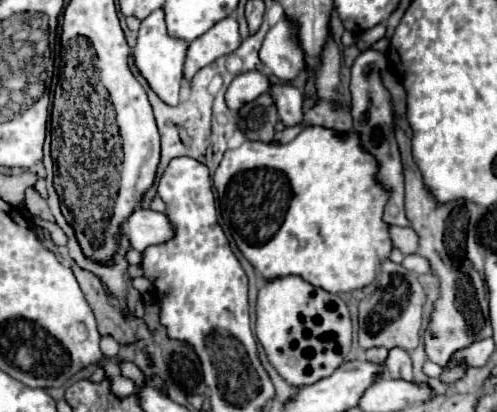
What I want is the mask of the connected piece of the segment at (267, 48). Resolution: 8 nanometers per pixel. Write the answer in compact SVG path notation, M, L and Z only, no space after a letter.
M284 16L274 28L268 30L260 48L262 64L280 80L292 80L304 70L302 52L296 52L296 46L286 46L292 44L294 36L294 24Z

